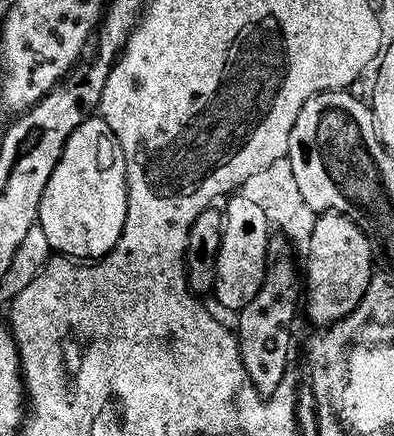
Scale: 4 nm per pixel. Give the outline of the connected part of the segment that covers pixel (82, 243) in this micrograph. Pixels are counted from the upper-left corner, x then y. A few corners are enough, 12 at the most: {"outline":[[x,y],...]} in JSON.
{"outline":[[103,117],[42,197],[52,251],[105,259],[128,220],[126,153]]}

